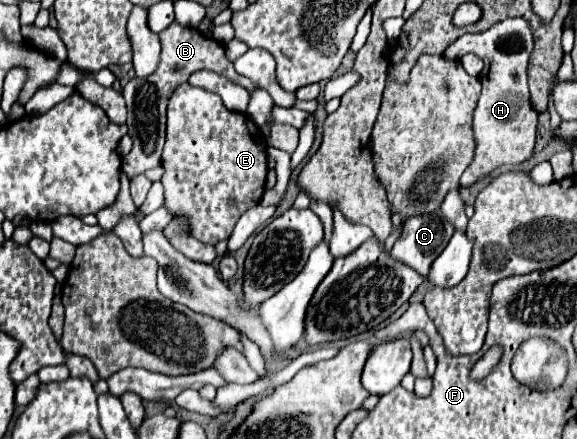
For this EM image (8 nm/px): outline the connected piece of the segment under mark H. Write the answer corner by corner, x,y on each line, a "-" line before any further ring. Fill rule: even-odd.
506,18
482,34
464,34
445,50
443,56
448,60
459,60
467,52
474,52
484,60
484,70
480,74
482,94
474,110
476,156
460,178
462,186
474,186
478,178
500,166
518,166
532,158
538,124
538,112
530,104
526,82
532,50
532,28
530,22
522,18

